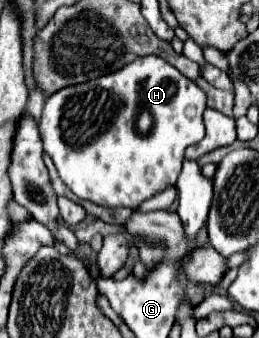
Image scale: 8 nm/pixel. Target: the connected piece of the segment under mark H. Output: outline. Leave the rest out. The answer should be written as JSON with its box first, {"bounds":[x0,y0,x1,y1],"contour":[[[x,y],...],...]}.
{"bounds":[40,56,206,210],"contour":[[[140,56],[108,76],[68,86],[52,94],[44,104],[40,136],[60,178],[78,198],[90,200],[98,206],[128,206],[136,210],[146,198],[176,184],[184,150],[204,138],[204,110],[206,92],[194,80],[176,72],[176,68],[160,56]]]}

